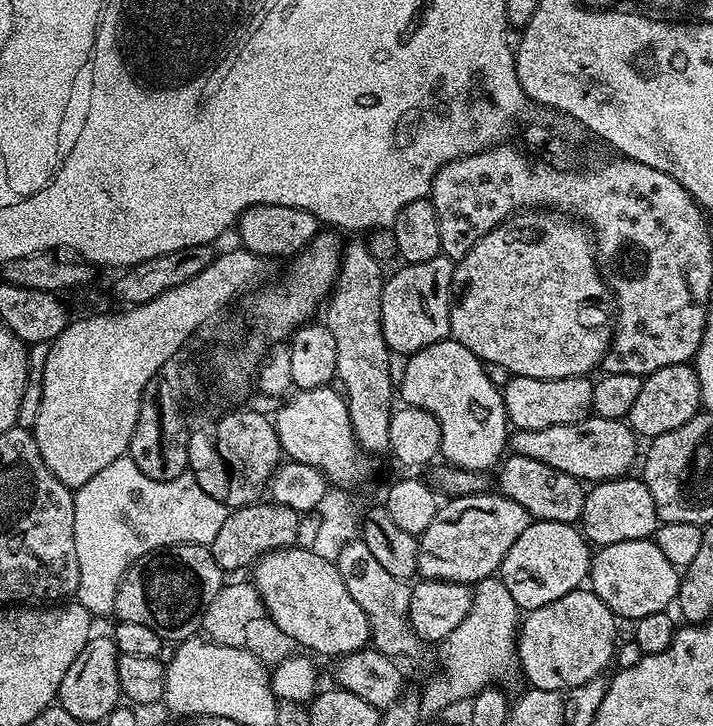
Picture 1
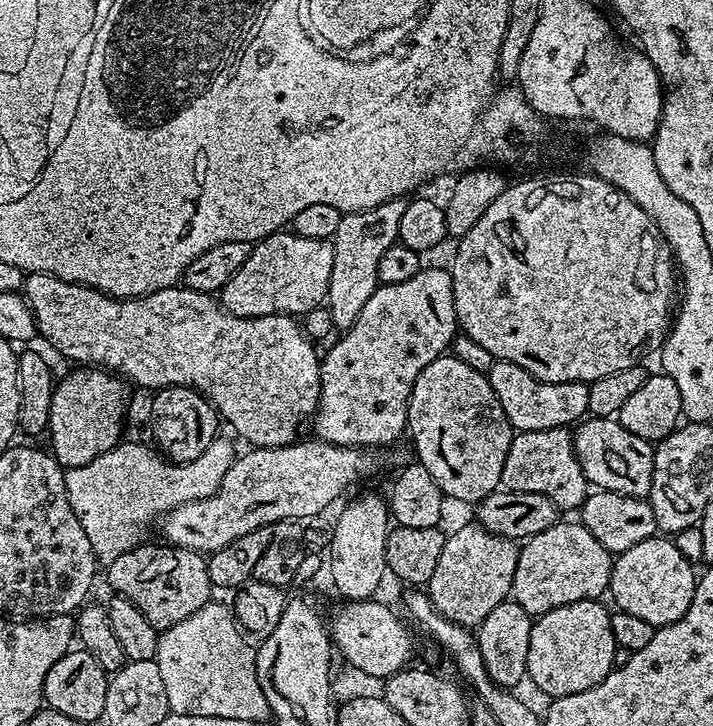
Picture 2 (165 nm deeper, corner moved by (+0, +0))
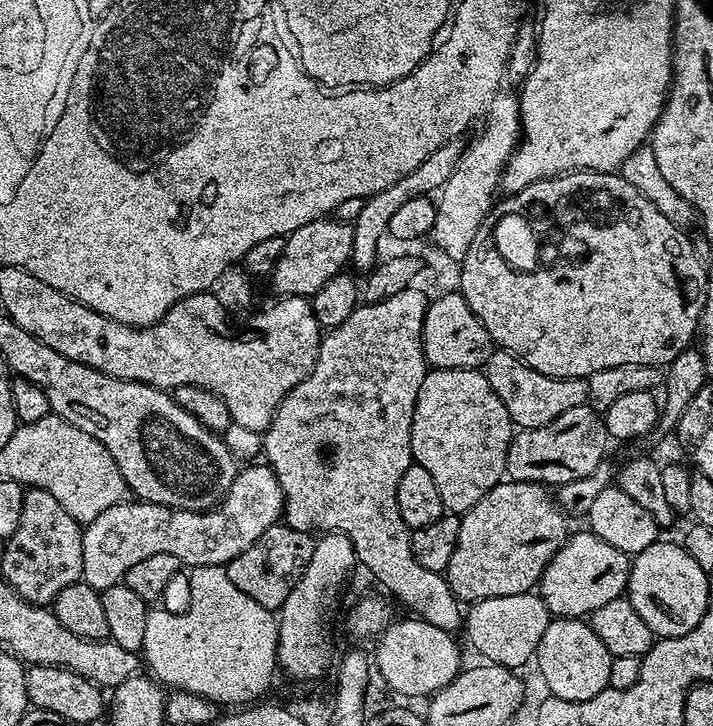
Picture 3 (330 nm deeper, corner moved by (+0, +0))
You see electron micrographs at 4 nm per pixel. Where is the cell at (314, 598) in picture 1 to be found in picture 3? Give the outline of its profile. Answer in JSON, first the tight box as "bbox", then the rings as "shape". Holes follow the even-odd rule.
{"bbox":[374,618,462,697],"shape":[[[408,618],[412,620],[393,619],[392,623],[380,633],[376,644],[376,656],[374,652],[374,668],[380,671],[380,676],[396,692],[404,696],[431,697],[433,692],[442,690],[453,678],[462,671],[460,664],[460,648],[456,645],[457,637],[453,633],[442,630],[438,626],[430,626],[422,618]]]}

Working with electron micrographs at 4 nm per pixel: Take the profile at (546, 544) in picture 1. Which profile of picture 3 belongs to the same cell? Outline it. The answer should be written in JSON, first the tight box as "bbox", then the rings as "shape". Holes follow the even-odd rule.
{"bbox":[538,530,629,618],"shape":[[[591,530],[569,535],[546,566],[538,585],[538,595],[556,618],[588,618],[598,606],[614,602],[625,595],[628,587],[629,553],[614,550]]]}

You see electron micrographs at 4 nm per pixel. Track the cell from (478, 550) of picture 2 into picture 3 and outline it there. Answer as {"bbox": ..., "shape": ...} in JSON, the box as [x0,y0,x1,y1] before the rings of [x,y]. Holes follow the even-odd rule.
{"bbox":[446,480,570,602],"shape":[[[508,480],[495,484],[470,511],[460,516],[458,546],[454,546],[446,573],[450,590],[457,600],[477,602],[506,595],[522,595],[531,593],[539,585],[550,558],[554,558],[556,551],[570,535],[570,529],[564,525],[565,517],[554,505],[553,497],[550,492],[548,496],[548,492],[549,489],[543,484]]]}

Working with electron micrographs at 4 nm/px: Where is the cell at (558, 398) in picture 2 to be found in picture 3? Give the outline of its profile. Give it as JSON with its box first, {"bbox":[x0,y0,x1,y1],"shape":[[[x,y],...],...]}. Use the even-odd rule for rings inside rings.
{"bbox":[482,351,588,430],"shape":[[[493,351],[482,371],[488,377],[490,386],[494,386],[494,394],[502,398],[502,406],[506,406],[513,425],[520,430],[546,426],[566,414],[566,410],[574,410],[574,406],[588,403],[587,379],[559,380],[547,376],[524,363],[513,352]]]}

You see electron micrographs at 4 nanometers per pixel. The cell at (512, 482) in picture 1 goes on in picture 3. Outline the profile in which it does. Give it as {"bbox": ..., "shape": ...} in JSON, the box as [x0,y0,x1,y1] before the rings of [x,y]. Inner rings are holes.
{"bbox":[506,403,610,486],"shape":[[[587,403],[566,410],[554,422],[537,428],[525,428],[512,437],[506,454],[506,476],[508,480],[534,482],[545,486],[559,486],[586,478],[606,458],[604,452],[610,445],[608,428],[601,413]]]}

